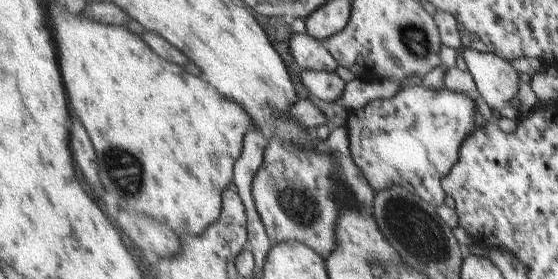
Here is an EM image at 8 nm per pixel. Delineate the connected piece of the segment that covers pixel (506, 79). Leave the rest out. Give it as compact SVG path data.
M465 47L461 53L468 65L470 75L476 84L477 93L483 97L489 108L497 109L499 117L516 120L518 111L505 103L515 97L517 82L522 76L491 52L481 52Z

